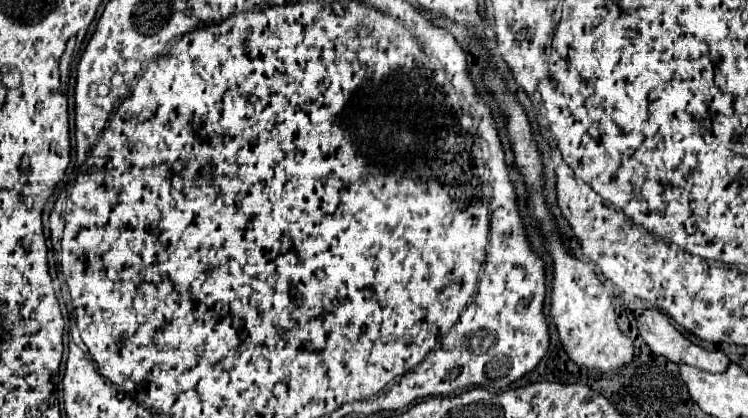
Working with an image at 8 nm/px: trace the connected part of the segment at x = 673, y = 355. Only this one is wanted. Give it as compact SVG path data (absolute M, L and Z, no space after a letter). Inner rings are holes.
M648 308L638 316L638 332L652 348L652 352L666 356L672 362L684 360L686 364L692 364L706 372L724 372L724 366L730 362L724 352L706 350L690 342L674 328L664 312L654 308Z

